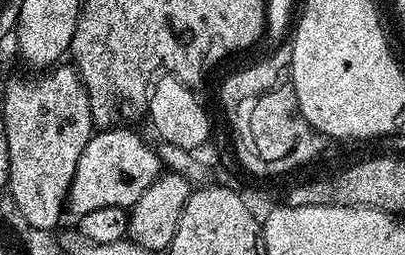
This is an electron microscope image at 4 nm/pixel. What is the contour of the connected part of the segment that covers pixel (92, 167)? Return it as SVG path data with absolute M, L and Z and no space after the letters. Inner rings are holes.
M132 129L95 131L88 146L84 146L84 154L80 154L80 162L76 162L76 174L66 195L69 211L74 211L75 217L81 218L104 206L129 210L138 201L140 194L144 194L144 190L148 190L148 186L152 186L152 182L158 179L163 168L155 149L150 144L146 145Z

